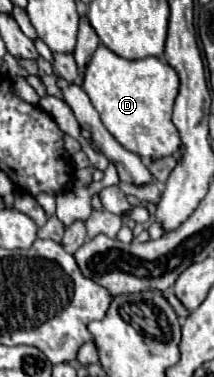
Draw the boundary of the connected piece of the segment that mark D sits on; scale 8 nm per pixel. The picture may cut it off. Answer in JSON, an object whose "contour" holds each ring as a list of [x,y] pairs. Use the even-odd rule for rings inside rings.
{"contour":[[[99,44],[85,66],[83,90],[91,98],[91,104],[101,116],[105,128],[127,150],[155,160],[175,154],[181,146],[177,128],[171,120],[173,102],[179,92],[179,76],[167,62],[159,58],[125,60]]]}

